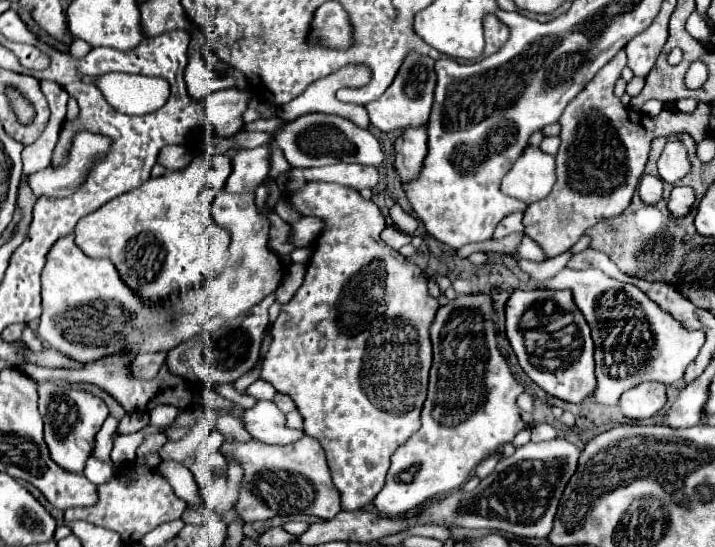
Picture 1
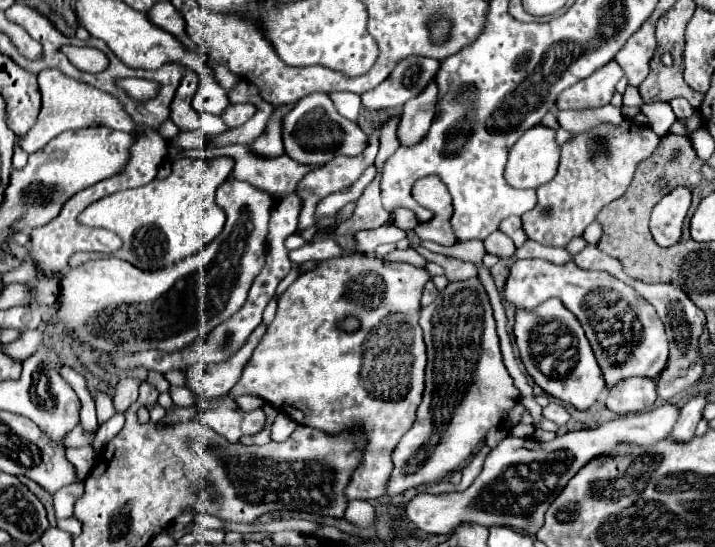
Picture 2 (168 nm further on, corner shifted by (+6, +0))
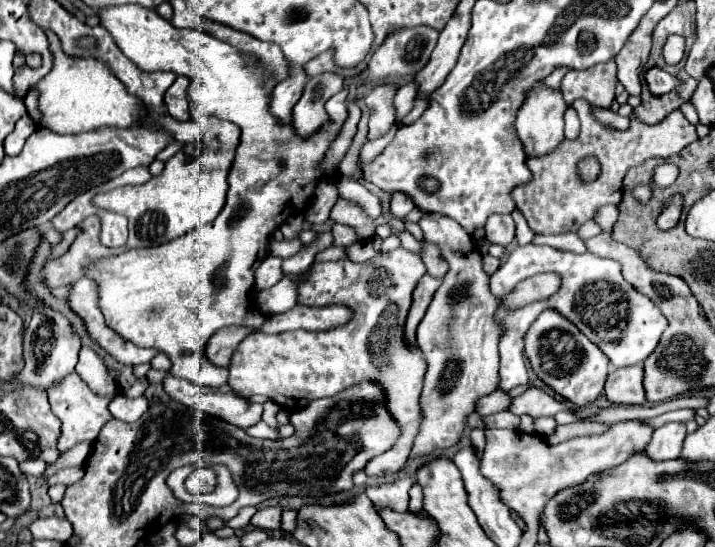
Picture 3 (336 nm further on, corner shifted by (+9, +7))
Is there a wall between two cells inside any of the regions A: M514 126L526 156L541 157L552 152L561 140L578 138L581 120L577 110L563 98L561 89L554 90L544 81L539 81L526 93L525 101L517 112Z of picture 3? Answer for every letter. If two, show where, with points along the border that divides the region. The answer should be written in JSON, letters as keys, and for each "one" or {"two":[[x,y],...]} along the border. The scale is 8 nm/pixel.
{"A":{"two":[[569,104],[563,115],[565,138]]}}

